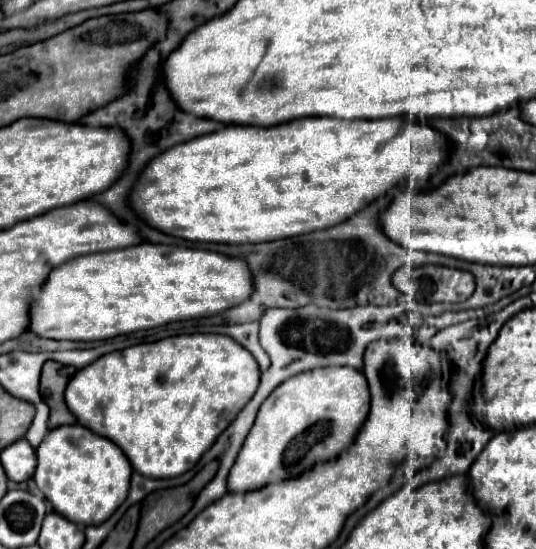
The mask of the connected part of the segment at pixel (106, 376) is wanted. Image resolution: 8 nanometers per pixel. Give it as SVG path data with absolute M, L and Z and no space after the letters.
M194 333L102 355L70 379L66 405L80 425L112 439L112 443L126 451L128 461L132 463L134 459L134 471L146 477L176 477L192 469L202 453L212 447L216 437L236 419L240 409L256 393L258 381L258 363L250 351L224 335Z

